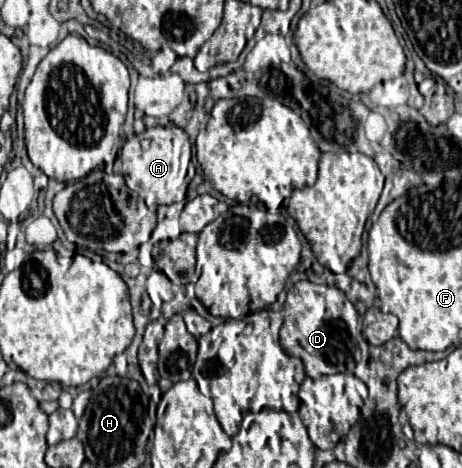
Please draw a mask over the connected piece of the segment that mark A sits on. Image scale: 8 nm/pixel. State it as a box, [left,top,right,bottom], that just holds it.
[113,126,196,207]

